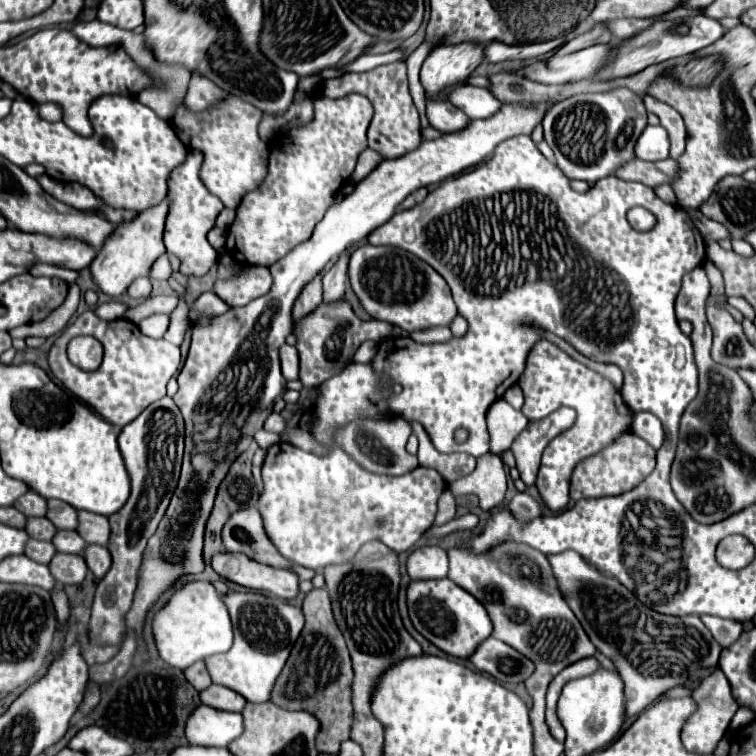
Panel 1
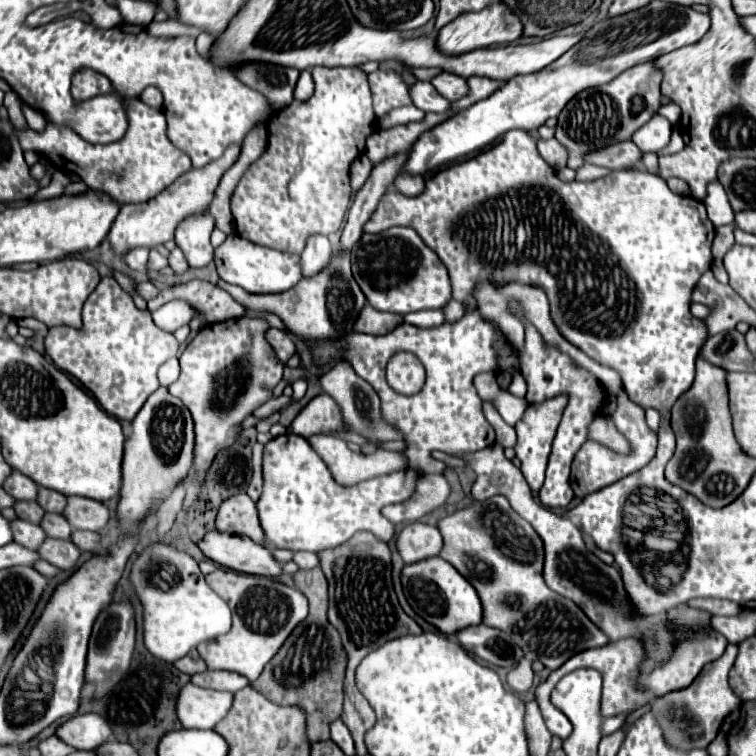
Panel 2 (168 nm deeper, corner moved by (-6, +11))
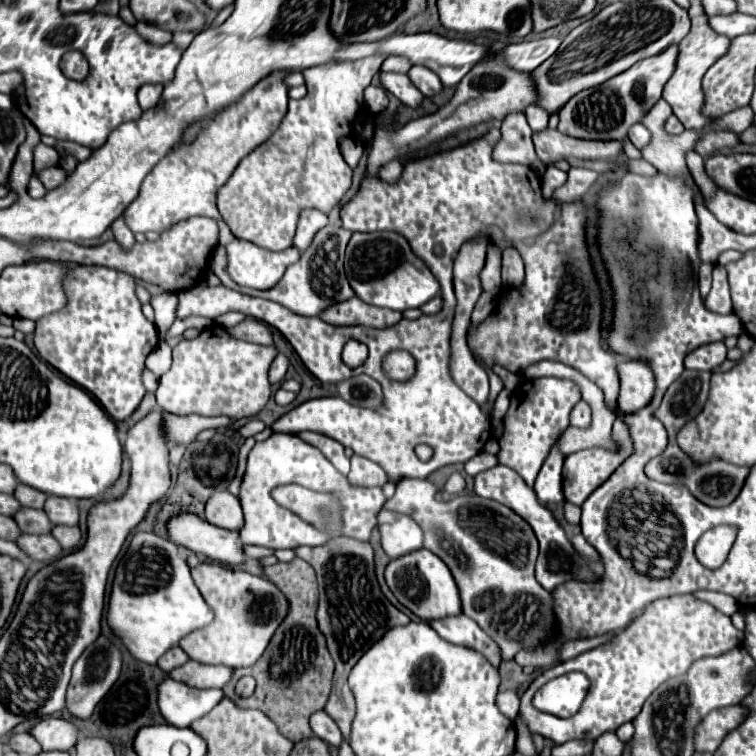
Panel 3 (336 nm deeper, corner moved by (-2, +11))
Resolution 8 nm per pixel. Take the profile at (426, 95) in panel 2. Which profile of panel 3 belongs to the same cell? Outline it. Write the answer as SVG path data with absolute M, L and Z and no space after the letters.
M380 72L380 82L382 86L392 92L402 104L408 104L412 108L420 106L422 102L422 92L418 92L418 88L414 88L414 84L410 82L410 78L406 74L398 74L398 72Z

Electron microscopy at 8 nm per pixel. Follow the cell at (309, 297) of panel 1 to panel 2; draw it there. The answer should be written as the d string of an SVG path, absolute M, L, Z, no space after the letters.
M320 234L310 236L310 240L306 242L306 248L300 256L302 276L310 278L310 276L316 276L318 272L322 272L322 268L326 268L326 264L330 264L332 254L334 254L334 250L326 236L320 236Z

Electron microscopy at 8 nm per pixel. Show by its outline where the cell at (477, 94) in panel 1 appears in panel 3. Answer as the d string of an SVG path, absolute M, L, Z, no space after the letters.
M412 66L408 70L408 78L414 82L414 86L424 94L424 96L434 96L436 92L442 90L442 82L438 80L438 76L434 72L430 72L430 68L422 68L422 66Z

